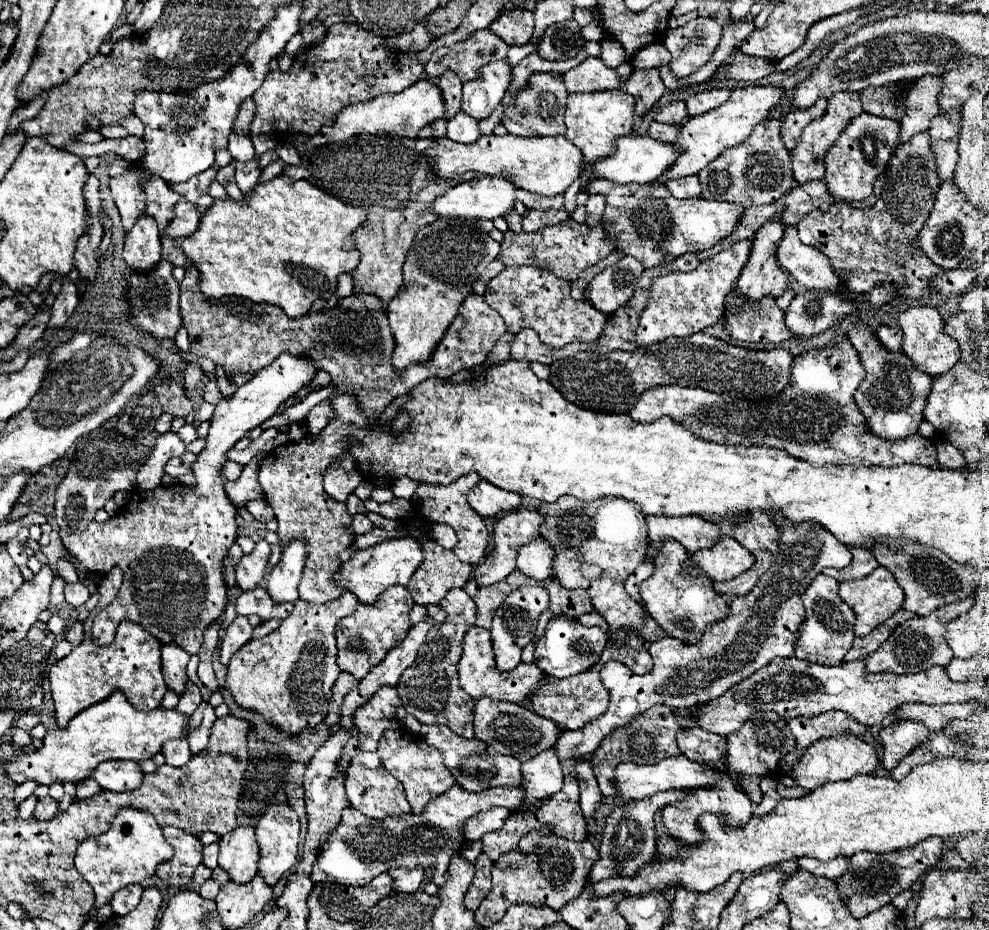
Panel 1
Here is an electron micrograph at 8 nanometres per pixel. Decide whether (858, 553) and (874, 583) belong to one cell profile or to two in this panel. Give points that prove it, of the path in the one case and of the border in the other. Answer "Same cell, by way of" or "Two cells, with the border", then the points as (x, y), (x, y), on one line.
Two cells, with the border (840, 583), (850, 582), (859, 578), (864, 578), (865, 576), (872, 574), (875, 571), (875, 568), (878, 568), (880, 565)

